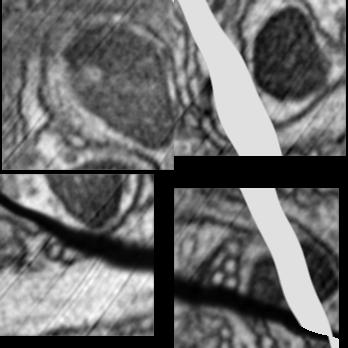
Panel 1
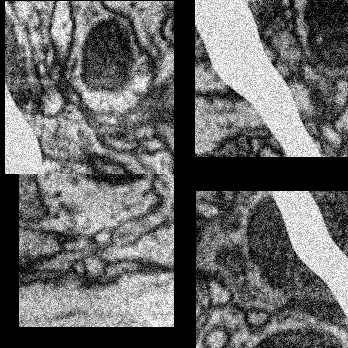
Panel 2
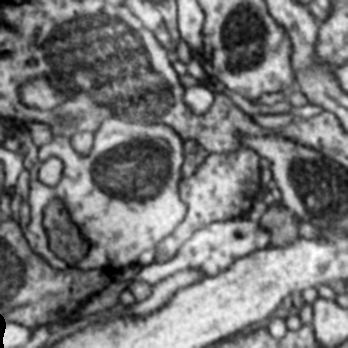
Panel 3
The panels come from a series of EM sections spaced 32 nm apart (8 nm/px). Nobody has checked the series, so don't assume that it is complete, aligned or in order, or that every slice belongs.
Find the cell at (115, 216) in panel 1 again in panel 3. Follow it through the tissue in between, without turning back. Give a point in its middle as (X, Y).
(124, 196)

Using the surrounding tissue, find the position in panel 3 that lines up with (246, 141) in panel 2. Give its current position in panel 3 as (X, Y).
(297, 294)

